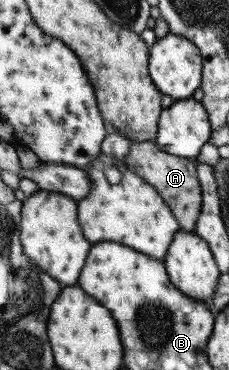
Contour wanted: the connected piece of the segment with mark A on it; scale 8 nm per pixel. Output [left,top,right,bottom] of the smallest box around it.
[123,141,201,231]

